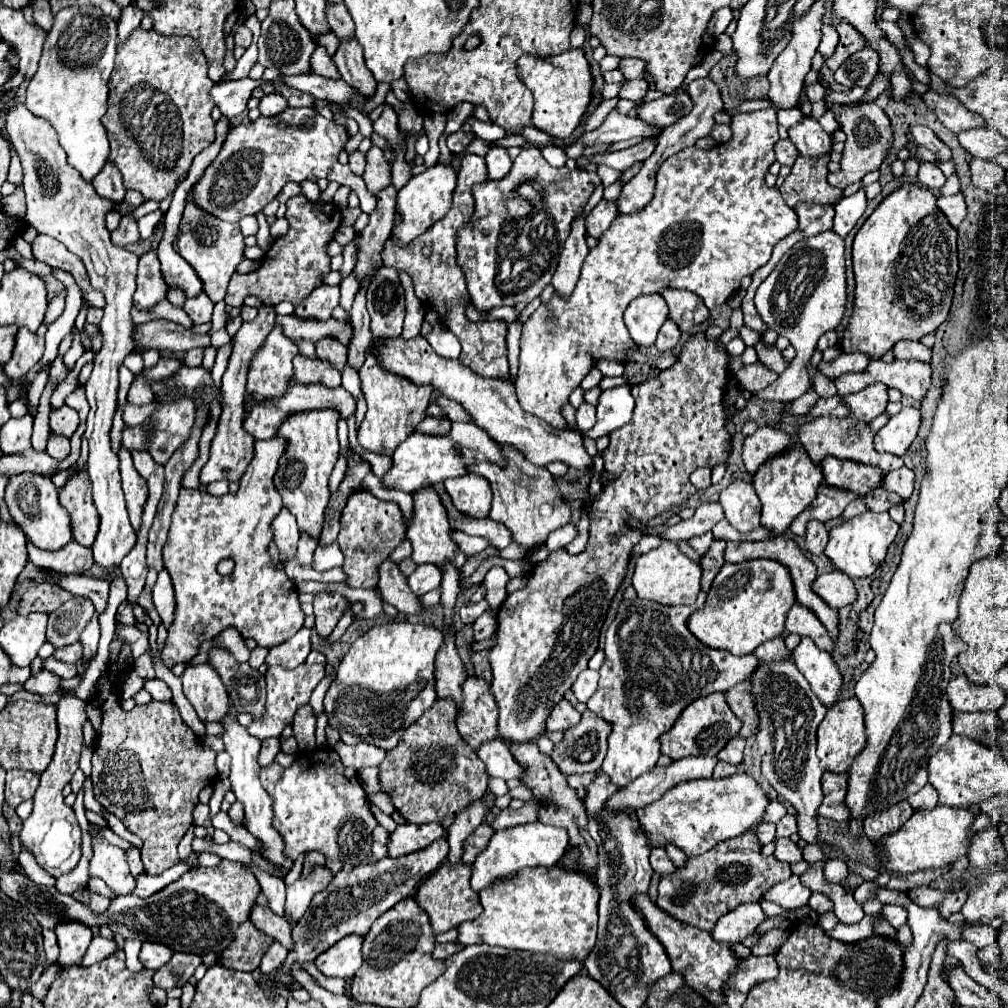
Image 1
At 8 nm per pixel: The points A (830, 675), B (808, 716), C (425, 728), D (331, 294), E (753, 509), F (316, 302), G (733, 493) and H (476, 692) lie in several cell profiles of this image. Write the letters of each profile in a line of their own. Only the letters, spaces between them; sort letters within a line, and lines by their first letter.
A
B
C
D F
E G
H

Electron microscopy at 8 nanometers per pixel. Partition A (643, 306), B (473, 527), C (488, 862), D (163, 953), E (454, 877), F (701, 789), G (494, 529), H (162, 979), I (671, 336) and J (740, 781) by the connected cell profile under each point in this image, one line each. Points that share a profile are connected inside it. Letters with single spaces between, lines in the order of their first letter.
A
B G
C
D
E
F J
H
I

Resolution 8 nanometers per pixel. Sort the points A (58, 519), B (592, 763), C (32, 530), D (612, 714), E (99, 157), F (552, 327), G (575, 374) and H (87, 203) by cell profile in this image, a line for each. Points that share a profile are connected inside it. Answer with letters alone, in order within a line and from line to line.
A C
B
D
E
F G
H

